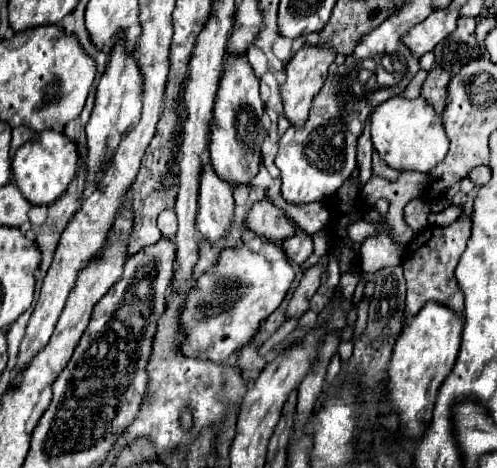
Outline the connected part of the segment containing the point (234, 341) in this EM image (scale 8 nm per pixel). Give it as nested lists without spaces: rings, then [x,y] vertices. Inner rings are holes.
[[[258,236],[246,240],[242,246],[220,252],[218,262],[208,268],[184,294],[184,310],[180,312],[180,328],[186,334],[180,352],[184,356],[198,356],[210,362],[228,360],[238,348],[250,342],[260,324],[280,306],[294,270],[284,250]]]

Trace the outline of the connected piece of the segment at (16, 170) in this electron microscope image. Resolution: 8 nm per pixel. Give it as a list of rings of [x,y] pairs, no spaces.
[[[46,130],[36,134],[34,140],[22,144],[18,148],[18,152],[12,158],[12,176],[14,176],[14,184],[18,184],[18,188],[22,190],[24,198],[30,204],[52,204],[74,180],[76,172],[78,172],[78,148],[72,140],[68,140],[64,134],[54,132],[54,130]]]

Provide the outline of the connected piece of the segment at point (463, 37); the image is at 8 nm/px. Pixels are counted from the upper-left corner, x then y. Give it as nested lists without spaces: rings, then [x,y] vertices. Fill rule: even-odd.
[[[458,18],[458,26],[456,30],[442,40],[442,44],[438,44],[434,48],[434,58],[436,64],[442,66],[446,72],[456,74],[460,72],[460,68],[478,58],[478,46],[476,46],[476,18]]]

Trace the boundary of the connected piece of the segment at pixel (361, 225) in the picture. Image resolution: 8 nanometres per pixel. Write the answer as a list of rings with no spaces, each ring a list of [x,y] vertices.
[[[359,220],[358,222],[354,222],[347,228],[347,234],[350,236],[350,240],[358,240],[358,242],[364,242],[366,238],[370,238],[370,236],[374,236],[378,230],[376,230],[376,226],[371,224],[365,220]]]

